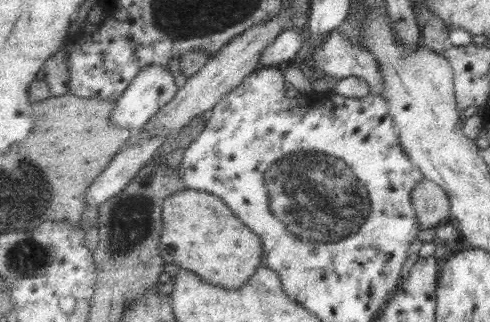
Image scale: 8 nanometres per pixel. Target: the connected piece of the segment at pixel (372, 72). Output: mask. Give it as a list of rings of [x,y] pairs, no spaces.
[[[336,28],[318,44],[310,60],[311,69],[321,70],[325,75],[336,79],[360,77],[372,92],[382,90],[382,73],[378,61],[368,50],[354,46]]]

